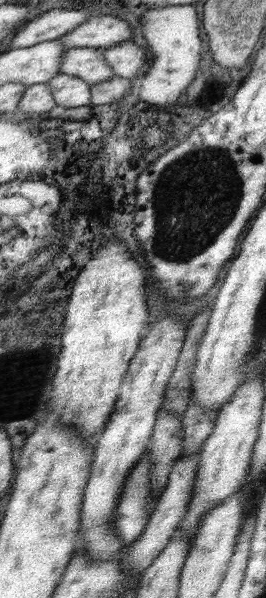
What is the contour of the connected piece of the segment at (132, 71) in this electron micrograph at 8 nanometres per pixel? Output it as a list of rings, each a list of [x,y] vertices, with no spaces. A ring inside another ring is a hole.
[[[126,40],[103,49],[106,63],[117,77],[136,80],[136,75],[147,69],[151,54],[143,47]]]

